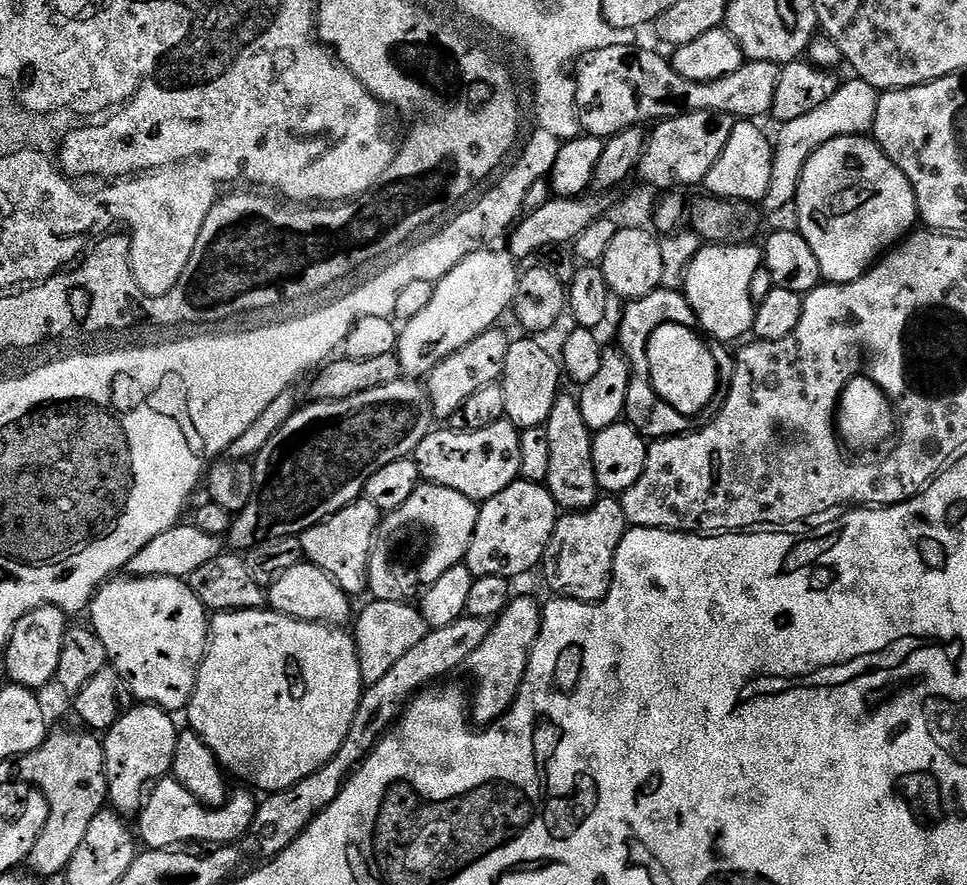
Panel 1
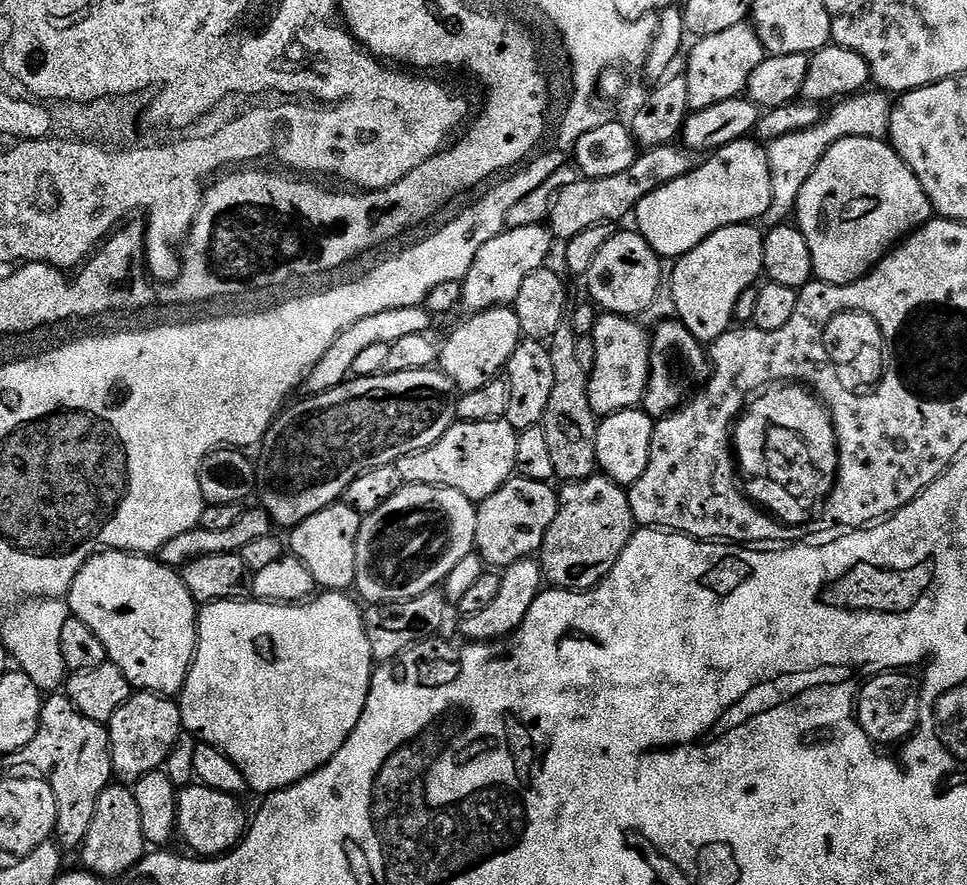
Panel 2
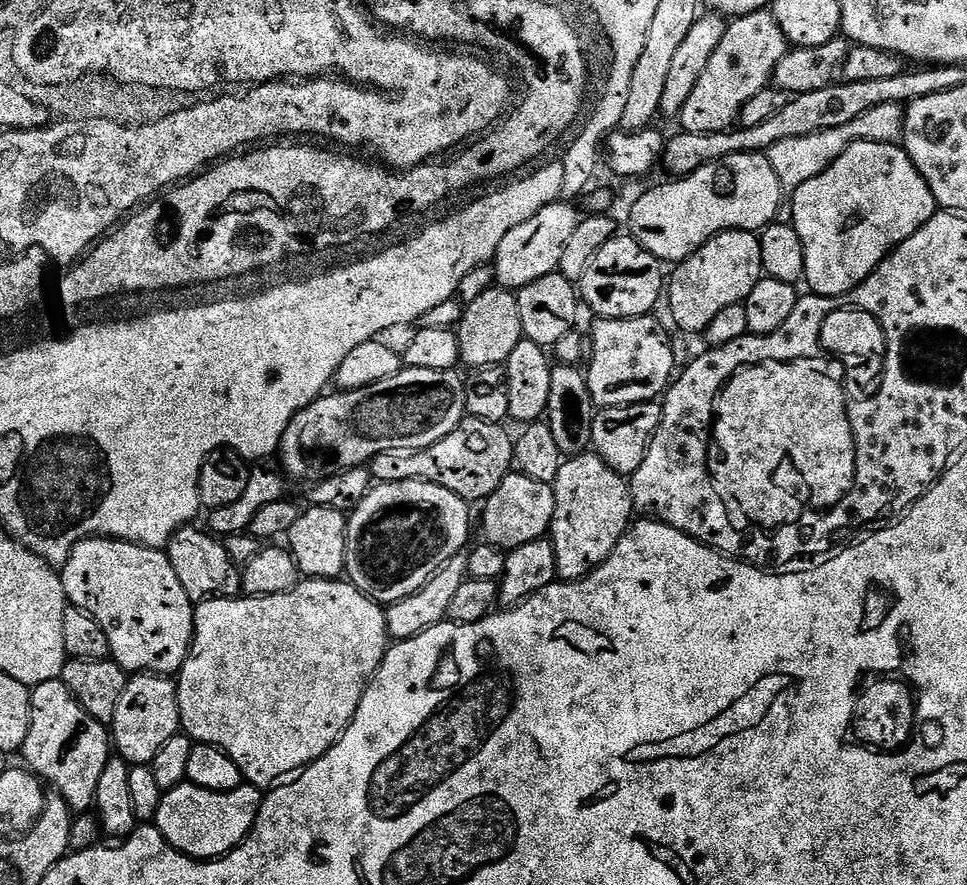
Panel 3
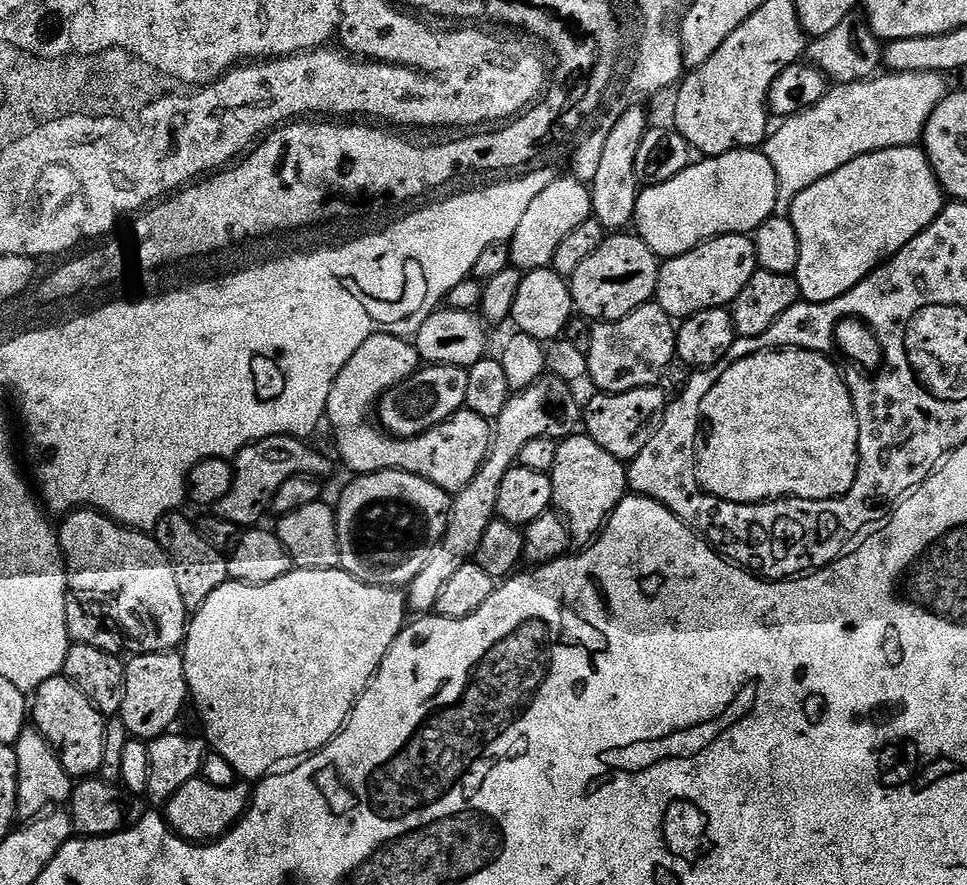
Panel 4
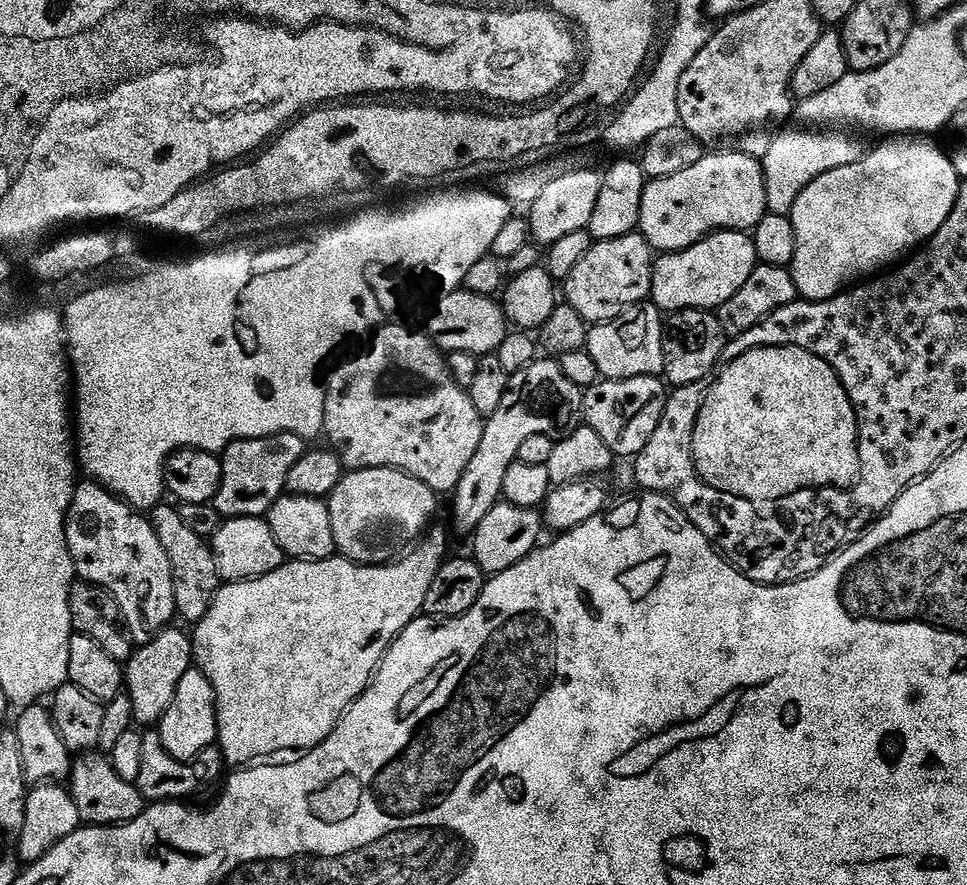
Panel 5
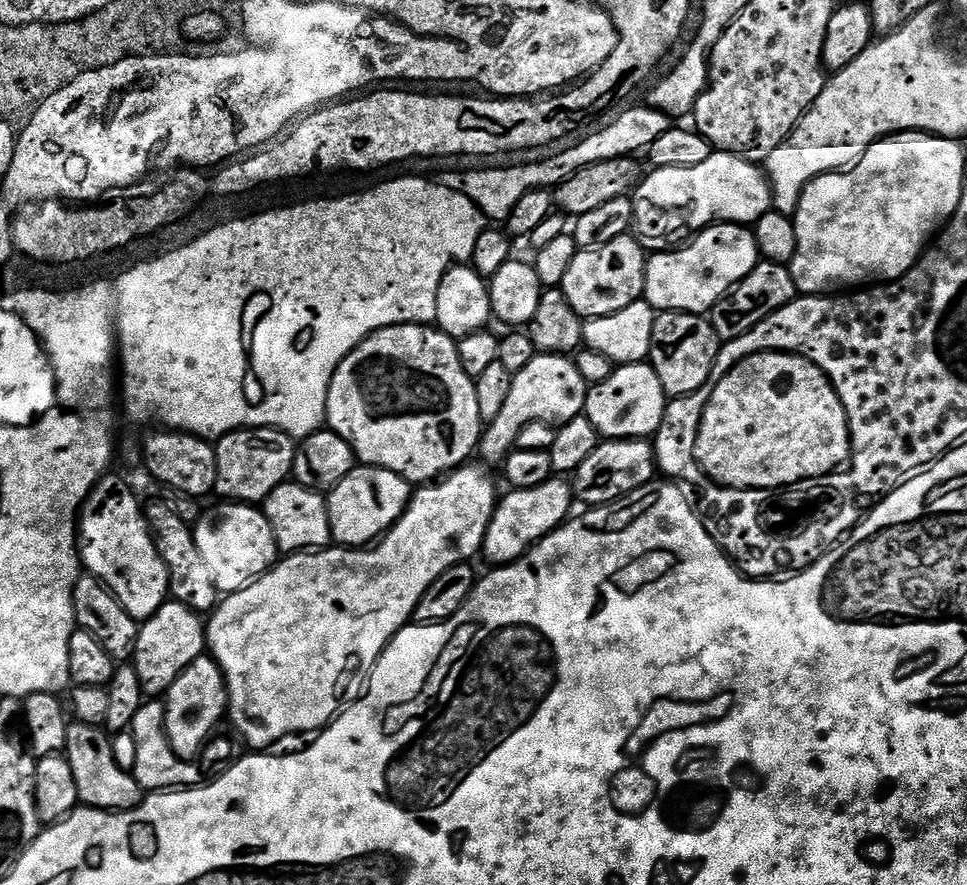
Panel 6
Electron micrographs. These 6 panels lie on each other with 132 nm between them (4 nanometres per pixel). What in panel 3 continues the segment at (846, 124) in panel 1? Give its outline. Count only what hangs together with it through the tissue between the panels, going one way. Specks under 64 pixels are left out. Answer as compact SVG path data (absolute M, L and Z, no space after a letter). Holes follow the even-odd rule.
M898 104L874 106L874 110L866 110L862 118L854 118L846 126L838 126L838 130L822 130L818 134L806 134L806 138L786 138L786 142L778 142L778 146L770 146L767 150L770 166L774 166L774 174L778 174L781 193L791 194L802 186L802 182L810 182L810 178L818 178L822 170L826 170L847 148L859 140L873 140L883 144L897 143L904 134L905 109Z

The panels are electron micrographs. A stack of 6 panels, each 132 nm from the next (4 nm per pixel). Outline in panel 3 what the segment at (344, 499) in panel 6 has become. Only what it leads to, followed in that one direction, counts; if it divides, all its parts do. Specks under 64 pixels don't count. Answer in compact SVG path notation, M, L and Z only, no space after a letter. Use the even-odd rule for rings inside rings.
M425 480L377 483L348 516L344 567L347 579L360 592L381 606L393 604L414 594L427 580L432 579L436 571L444 567L450 558L454 558L454 554L469 547L468 531L472 528L472 520L468 517L468 508L469 501Z

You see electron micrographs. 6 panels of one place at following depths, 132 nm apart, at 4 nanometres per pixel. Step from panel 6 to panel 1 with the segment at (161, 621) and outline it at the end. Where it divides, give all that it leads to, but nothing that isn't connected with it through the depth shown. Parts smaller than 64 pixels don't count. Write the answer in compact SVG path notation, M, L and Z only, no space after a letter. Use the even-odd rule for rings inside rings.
M137 703L126 715L118 718L114 726L103 737L104 767L108 769L108 799L111 807L125 817L132 818L139 813L146 799L146 789L158 780L167 777L172 771L174 746L178 735L178 727L171 715L154 704Z

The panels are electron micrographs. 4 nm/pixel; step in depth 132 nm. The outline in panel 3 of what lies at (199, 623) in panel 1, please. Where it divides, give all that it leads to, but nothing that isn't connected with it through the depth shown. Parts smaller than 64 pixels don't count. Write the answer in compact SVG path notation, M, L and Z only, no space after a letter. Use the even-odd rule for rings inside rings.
M89 538L78 542L72 548L66 563L62 565L60 580L64 584L64 594L67 603L73 608L80 608L83 612L89 612L106 630L106 639L110 642L112 651L111 659L122 666L129 674L176 674L186 662L188 651L192 649L192 633L196 631L196 614L192 600L182 590L182 582L178 582L178 574L174 574L174 566L170 566L167 555L159 548L144 548L140 544L127 544L125 540L109 540L107 538Z

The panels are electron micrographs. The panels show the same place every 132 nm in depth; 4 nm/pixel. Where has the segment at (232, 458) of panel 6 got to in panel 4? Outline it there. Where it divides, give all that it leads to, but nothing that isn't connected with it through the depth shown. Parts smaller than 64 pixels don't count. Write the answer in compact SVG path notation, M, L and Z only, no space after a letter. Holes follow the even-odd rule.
M271 436L248 444L235 457L232 464L234 482L230 486L230 494L214 505L217 517L226 523L233 523L239 530L248 530L267 513L272 506L274 494L278 494L282 482L295 476L311 476L325 478L332 472L332 464L320 452L307 448L303 439L294 436Z

